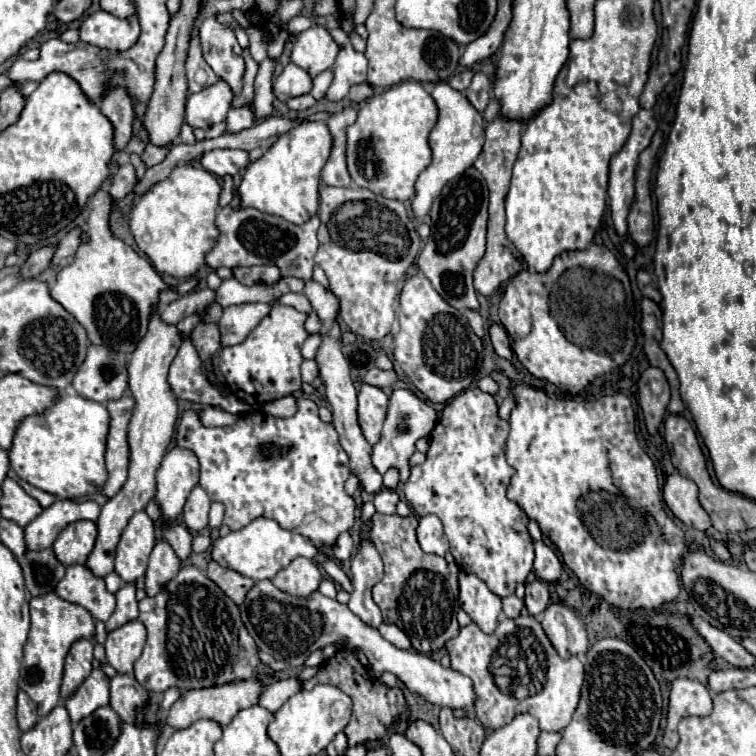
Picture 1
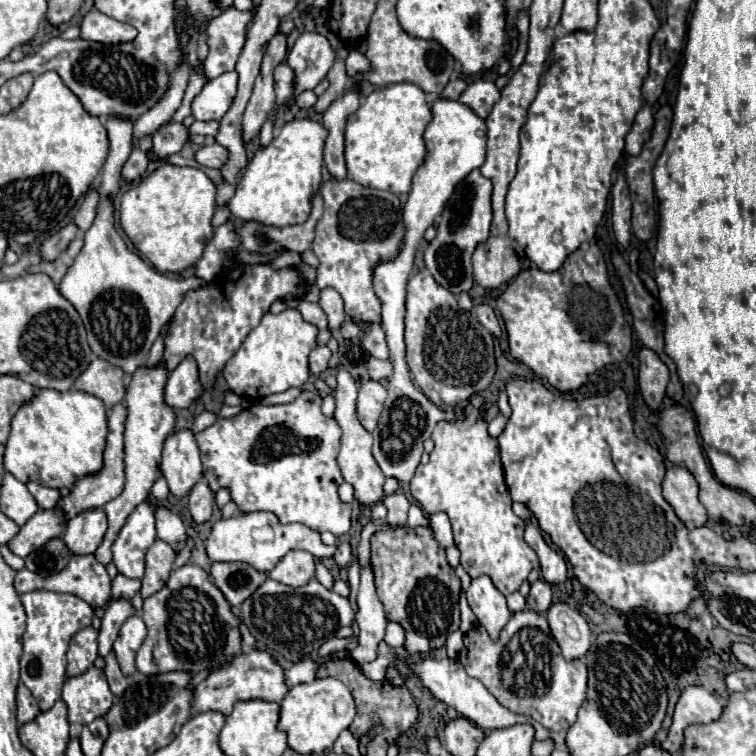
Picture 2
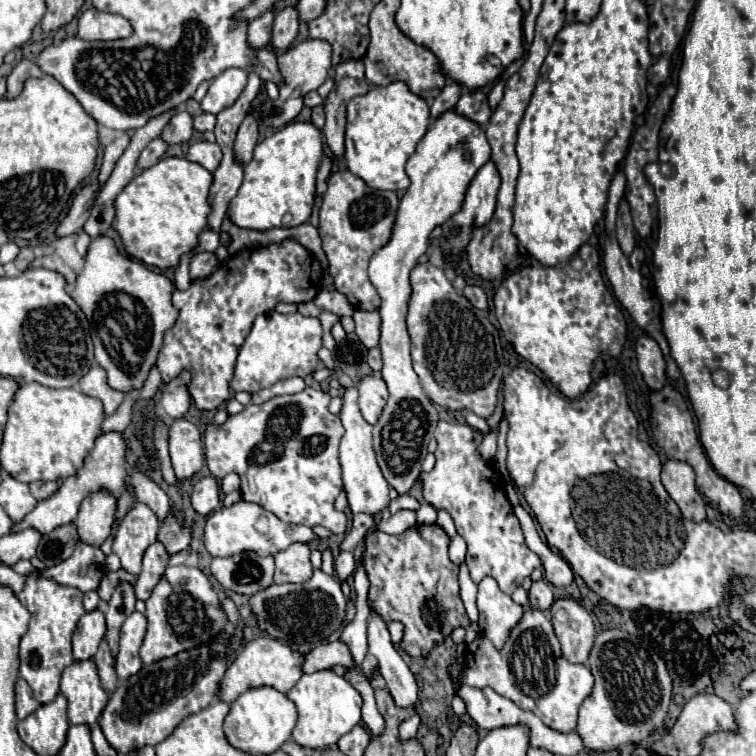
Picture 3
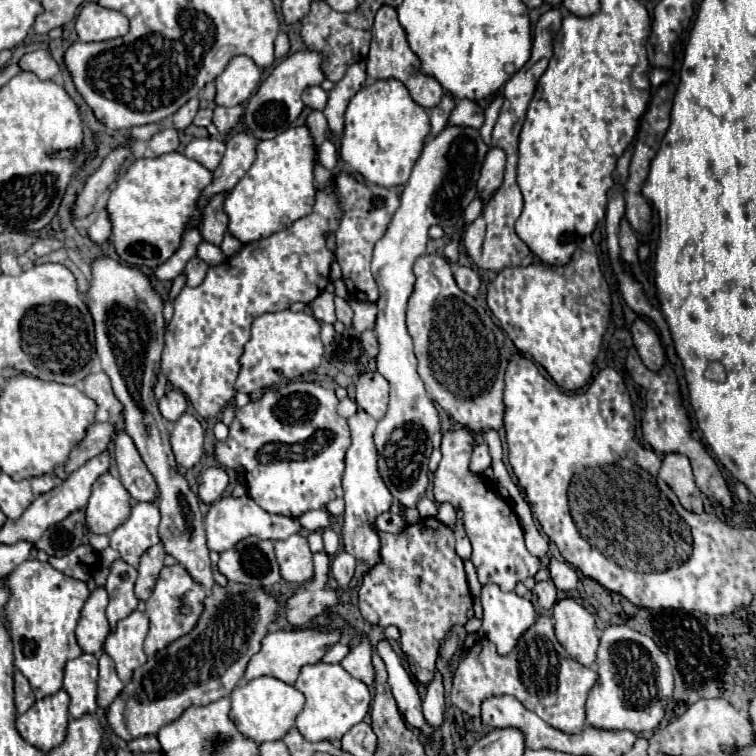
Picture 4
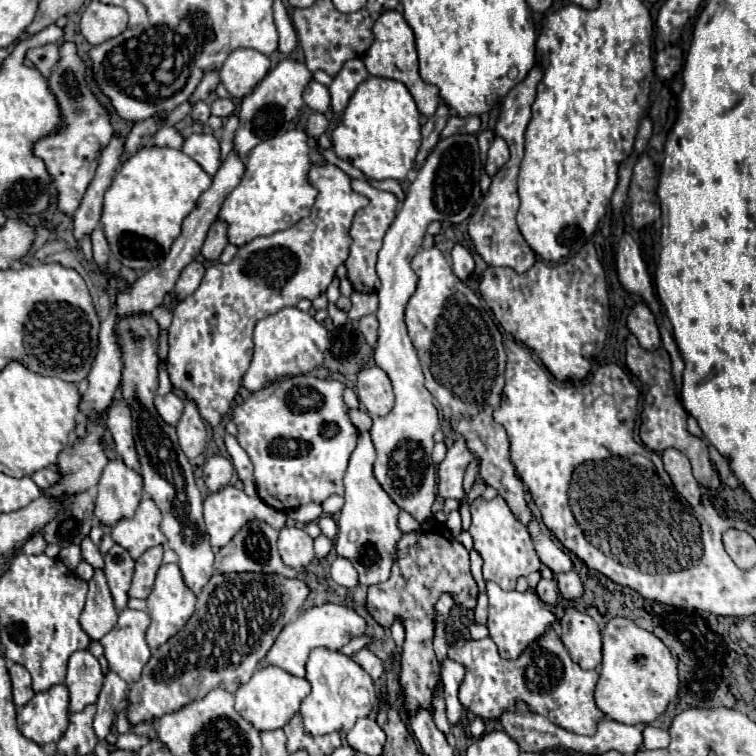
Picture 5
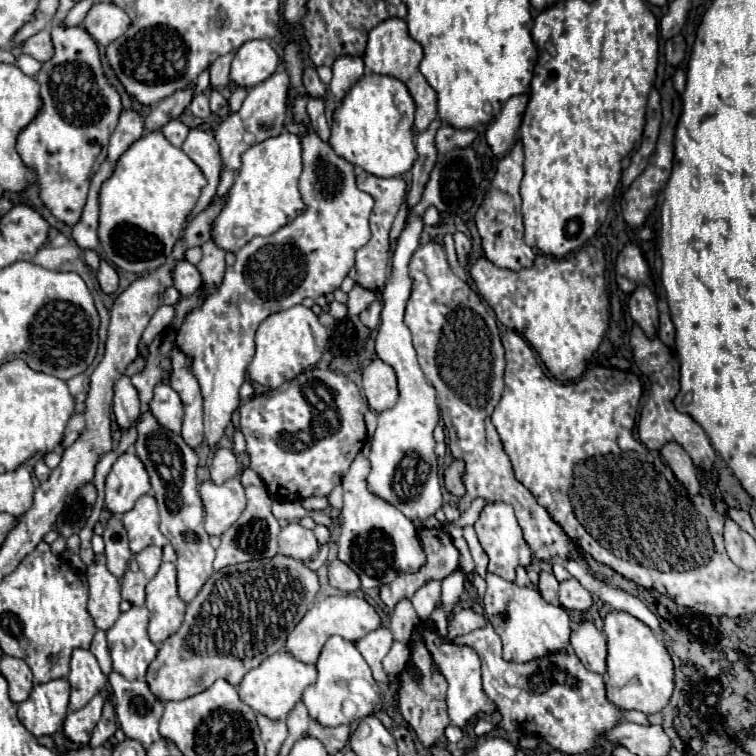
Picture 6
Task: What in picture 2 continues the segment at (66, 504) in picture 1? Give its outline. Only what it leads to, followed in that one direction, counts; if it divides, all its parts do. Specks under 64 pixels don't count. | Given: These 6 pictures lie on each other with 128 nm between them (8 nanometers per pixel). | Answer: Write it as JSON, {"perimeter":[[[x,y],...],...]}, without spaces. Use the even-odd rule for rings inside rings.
{"perimeter":[[[60,508],[38,510],[36,516],[32,516],[20,528],[18,536],[8,546],[16,556],[26,558],[32,550],[44,546],[48,540],[62,536],[62,528],[64,528],[64,512]]]}

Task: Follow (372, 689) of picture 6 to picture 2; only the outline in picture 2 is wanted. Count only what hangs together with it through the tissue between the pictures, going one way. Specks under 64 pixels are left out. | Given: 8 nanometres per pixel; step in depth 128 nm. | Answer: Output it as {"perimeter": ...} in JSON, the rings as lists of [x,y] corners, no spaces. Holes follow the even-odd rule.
{"perimeter":[[[322,678],[310,684],[294,686],[280,702],[278,728],[288,736],[288,748],[298,754],[320,754],[330,750],[342,730],[346,730],[356,716],[352,692],[336,678]]]}

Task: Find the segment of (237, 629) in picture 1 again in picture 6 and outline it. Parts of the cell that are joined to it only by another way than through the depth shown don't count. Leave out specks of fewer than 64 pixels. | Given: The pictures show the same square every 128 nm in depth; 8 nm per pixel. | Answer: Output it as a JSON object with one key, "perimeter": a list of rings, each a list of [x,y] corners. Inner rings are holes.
{"perimeter":[[[164,562],[152,582],[146,586],[146,608],[150,610],[148,636],[154,644],[164,642],[184,620],[186,602],[176,590],[176,566]]]}

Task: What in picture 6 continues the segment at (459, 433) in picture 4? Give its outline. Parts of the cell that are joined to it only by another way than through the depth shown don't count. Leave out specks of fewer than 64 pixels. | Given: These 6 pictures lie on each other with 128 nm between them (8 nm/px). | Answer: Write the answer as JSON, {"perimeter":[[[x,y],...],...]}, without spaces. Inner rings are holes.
{"perimeter":[[[452,460],[448,468],[444,470],[444,486],[446,490],[457,497],[462,497],[465,493],[465,487],[462,482],[462,475],[465,469],[464,460]],[[492,502],[492,504],[484,506],[484,510],[480,512],[480,518],[474,524],[474,530],[476,530],[476,536],[478,536],[484,552],[490,558],[488,572],[498,574],[504,580],[512,582],[514,576],[516,576],[516,568],[518,566],[528,568],[528,564],[532,562],[532,550],[530,550],[530,546],[526,544],[526,540],[522,536],[522,530],[520,530],[520,526],[514,518],[514,510],[512,510],[510,504]]]}

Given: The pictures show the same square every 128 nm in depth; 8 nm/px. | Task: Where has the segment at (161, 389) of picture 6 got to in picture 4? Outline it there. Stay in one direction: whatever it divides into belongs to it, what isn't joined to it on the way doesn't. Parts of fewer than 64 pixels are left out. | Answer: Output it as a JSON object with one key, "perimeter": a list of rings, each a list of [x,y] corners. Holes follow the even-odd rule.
{"perimeter":[[[168,390],[164,398],[158,402],[158,408],[168,422],[176,422],[186,412],[186,406],[188,402],[180,390]]]}

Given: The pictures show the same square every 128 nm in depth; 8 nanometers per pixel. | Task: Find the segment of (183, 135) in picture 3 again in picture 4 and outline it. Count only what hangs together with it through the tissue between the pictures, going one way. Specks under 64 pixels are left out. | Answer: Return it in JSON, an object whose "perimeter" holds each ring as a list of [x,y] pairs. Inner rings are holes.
{"perimeter":[[[192,98],[192,100],[188,100],[188,102],[180,108],[180,112],[176,112],[176,116],[172,116],[174,128],[176,128],[178,132],[186,130],[186,128],[192,124],[196,112],[198,112],[198,98]]]}

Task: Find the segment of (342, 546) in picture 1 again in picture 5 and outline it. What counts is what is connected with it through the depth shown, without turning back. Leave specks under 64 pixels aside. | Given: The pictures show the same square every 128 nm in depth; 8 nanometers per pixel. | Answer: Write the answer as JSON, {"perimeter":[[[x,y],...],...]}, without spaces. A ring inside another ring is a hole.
{"perimeter":[[[338,556],[332,566],[330,566],[330,576],[336,584],[346,586],[346,588],[354,588],[358,586],[358,572],[354,570],[350,560],[344,560],[342,556]]]}

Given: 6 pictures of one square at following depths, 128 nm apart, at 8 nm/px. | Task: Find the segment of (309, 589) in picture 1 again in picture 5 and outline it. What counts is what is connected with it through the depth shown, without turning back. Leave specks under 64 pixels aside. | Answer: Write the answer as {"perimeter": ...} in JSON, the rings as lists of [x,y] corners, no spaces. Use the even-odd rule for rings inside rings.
{"perimeter":[[[286,526],[278,536],[278,550],[286,566],[290,568],[306,568],[314,560],[312,538],[294,526]]]}

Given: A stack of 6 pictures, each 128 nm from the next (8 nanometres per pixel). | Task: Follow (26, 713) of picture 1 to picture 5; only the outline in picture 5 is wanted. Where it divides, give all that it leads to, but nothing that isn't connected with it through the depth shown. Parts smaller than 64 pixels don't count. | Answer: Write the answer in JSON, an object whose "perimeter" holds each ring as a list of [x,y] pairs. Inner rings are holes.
{"perimeter":[[[10,664],[10,678],[12,678],[12,694],[14,694],[14,704],[16,708],[22,708],[24,704],[28,704],[28,700],[32,700],[34,690],[30,686],[30,674],[24,666],[20,664]]]}

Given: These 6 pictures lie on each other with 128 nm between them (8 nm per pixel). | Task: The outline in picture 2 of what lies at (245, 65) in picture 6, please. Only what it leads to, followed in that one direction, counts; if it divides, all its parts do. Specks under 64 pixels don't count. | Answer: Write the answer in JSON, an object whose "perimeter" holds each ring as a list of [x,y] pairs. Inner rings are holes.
{"perimeter":[[[226,72],[214,80],[208,80],[208,84],[202,88],[202,92],[192,100],[192,116],[194,120],[208,122],[208,120],[220,120],[234,96],[236,96],[236,72]]]}

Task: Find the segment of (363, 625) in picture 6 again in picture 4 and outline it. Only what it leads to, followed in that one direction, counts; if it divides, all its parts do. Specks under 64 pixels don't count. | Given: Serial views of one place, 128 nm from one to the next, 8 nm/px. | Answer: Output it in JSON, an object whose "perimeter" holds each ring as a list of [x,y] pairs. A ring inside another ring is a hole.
{"perimeter":[[[278,630],[268,636],[264,636],[260,652],[252,656],[244,670],[244,682],[260,678],[260,676],[272,676],[286,684],[294,684],[302,666],[316,664],[324,656],[324,652],[340,640],[340,632],[322,632],[322,630]]]}

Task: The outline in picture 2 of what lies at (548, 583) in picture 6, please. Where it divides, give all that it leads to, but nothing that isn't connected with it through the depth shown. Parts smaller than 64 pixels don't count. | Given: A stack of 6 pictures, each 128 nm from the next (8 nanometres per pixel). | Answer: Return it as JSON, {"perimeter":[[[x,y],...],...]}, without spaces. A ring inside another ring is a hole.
{"perimeter":[[[542,578],[536,580],[536,582],[532,584],[532,588],[530,588],[530,594],[528,594],[526,602],[528,602],[528,608],[532,608],[534,612],[544,614],[544,612],[550,608],[550,604],[552,604],[550,584],[548,584],[546,580],[542,580]]]}

